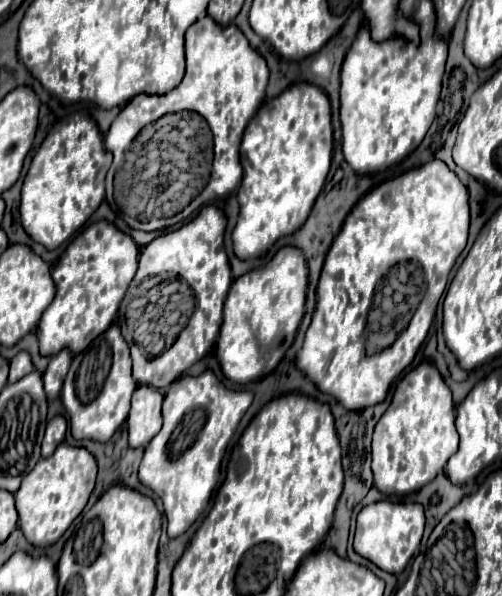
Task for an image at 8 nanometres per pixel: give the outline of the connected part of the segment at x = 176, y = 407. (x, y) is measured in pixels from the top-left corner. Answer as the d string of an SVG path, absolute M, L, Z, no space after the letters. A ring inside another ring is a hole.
M209 369L197 377L183 375L181 379L171 383L171 387L167 389L163 399L163 427L145 447L145 455L139 465L139 479L143 485L147 485L151 491L155 491L161 497L163 509L167 515L167 535L171 539L183 535L209 503L213 487L219 481L219 467L221 467L221 459L225 455L227 443L233 437L243 413L249 409L251 401L253 401L253 393L229 391L227 387L217 383L217 377Z

